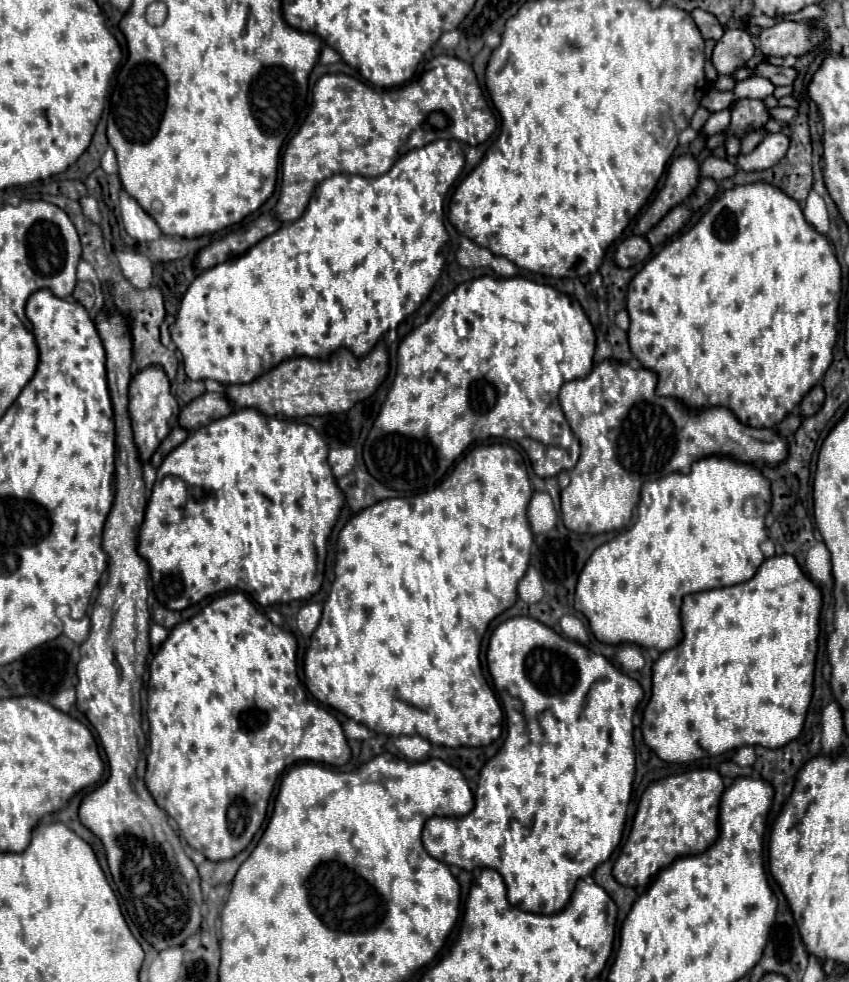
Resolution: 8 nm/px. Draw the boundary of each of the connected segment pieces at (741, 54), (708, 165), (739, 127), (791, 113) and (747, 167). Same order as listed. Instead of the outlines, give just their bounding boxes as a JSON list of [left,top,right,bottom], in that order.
[[713,29,755,75],[701,157,736,181],[729,99,769,137],[771,107,797,125],[737,133,789,173]]

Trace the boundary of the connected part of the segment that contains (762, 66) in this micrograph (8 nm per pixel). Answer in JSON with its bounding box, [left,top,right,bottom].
[755,63,797,85]

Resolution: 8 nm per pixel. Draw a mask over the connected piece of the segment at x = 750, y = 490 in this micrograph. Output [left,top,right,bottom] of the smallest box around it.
[575,457,771,651]

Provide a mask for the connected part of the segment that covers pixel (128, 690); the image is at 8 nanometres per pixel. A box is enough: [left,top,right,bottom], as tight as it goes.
[77,313,203,951]

